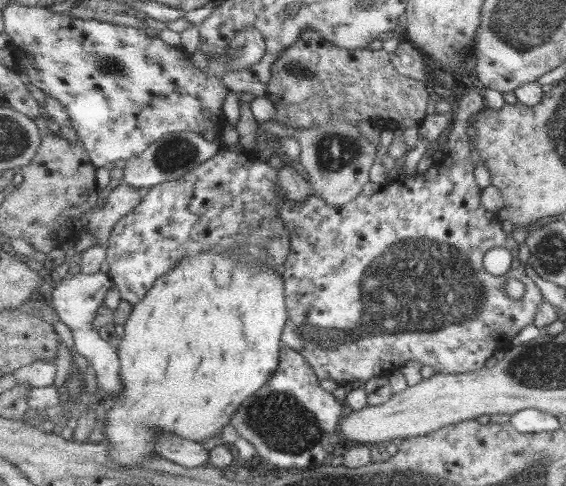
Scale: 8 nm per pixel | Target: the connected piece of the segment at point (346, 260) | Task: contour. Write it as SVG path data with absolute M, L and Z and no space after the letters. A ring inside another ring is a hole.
M474 92L464 94L460 98L460 102L454 104L447 139L447 151L423 173L417 173L411 177L400 174L396 176L393 183L375 184L368 181L363 184L359 196L338 208L330 206L324 202L324 199L318 198L316 195L308 195L301 202L286 200L282 203L280 218L282 218L282 222L284 222L284 226L290 234L290 255L288 255L288 261L286 261L286 265L282 270L286 284L286 303L289 317L281 342L292 346L292 349L304 356L304 361L306 361L308 367L312 368L312 371L320 378L343 384L352 382L352 380L360 380L365 383L369 378L385 376L392 368L399 369L406 362L412 362L412 360L418 362L420 366L429 366L434 373L438 374L476 371L490 363L497 351L510 345L510 341L519 330L533 322L536 309L542 303L543 298L530 278L527 278L522 263L517 259L518 245L511 235L505 236L502 232L500 220L495 211L484 209L482 203L480 203L481 189L474 182L472 175L474 166L470 161L471 149L468 145L466 128L469 126L468 118L483 106L485 106L484 99L480 98L478 94L474 94ZM495 247L508 250L510 257L512 257L508 271L499 276L492 276L492 274L482 270L482 257L484 257L486 250ZM509 278L516 279L524 285L525 293L520 300L511 300L506 296L504 283Z

